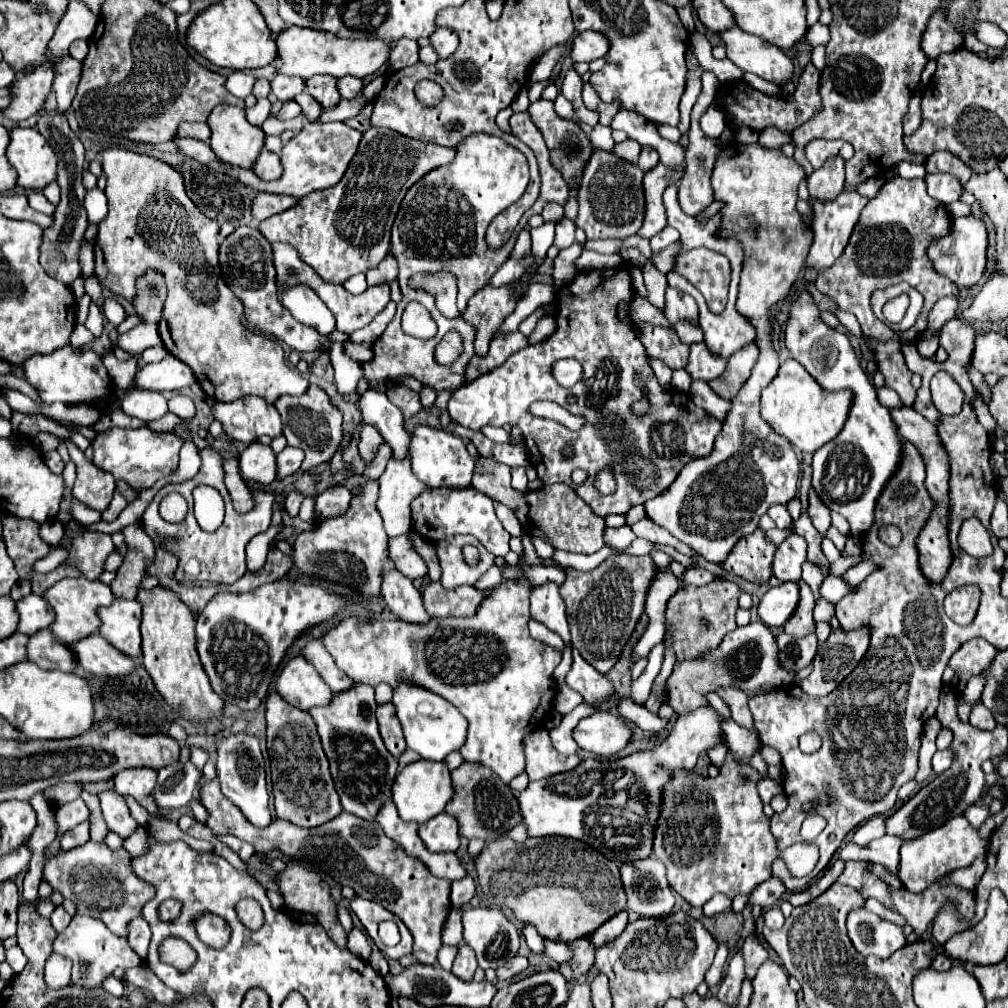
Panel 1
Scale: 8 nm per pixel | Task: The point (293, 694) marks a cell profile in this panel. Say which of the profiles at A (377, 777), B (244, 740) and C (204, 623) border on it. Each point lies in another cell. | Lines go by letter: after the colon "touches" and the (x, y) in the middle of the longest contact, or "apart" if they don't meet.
A: touches (321, 705)
B: apart
C: touches (277, 670)

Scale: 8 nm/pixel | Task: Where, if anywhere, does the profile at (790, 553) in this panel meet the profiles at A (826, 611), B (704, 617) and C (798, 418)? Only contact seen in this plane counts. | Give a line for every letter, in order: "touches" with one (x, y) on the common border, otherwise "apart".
A: apart
B: apart
C: apart

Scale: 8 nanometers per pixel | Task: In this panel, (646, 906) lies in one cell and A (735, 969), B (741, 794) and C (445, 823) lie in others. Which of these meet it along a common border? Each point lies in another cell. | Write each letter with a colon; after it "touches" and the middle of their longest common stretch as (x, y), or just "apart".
A: apart
B: touches (665, 871)
C: apart

